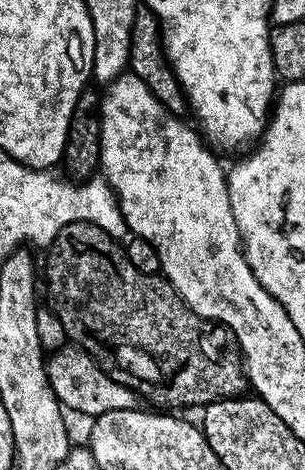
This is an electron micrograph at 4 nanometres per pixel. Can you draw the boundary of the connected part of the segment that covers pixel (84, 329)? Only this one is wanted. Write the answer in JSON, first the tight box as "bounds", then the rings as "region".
{"bounds":[44,222,248,407],"region":[[[73,222],[68,224],[56,236],[56,240],[48,247],[50,255],[46,258],[46,270],[44,266],[44,286],[50,289],[50,302],[54,305],[54,314],[58,317],[58,322],[62,325],[62,330],[67,334],[69,341],[90,354],[95,362],[113,376],[120,384],[130,387],[139,395],[155,394],[158,398],[163,398],[170,406],[198,406],[205,407],[211,402],[217,402],[219,398],[234,398],[243,393],[242,389],[247,389],[248,379],[242,364],[242,353],[238,351],[238,344],[234,340],[233,334],[222,328],[215,328],[213,325],[204,324],[188,304],[182,302],[182,298],[176,292],[176,288],[165,277],[158,274],[142,274],[134,267],[132,260],[127,256],[123,243],[112,237],[108,232],[104,232],[95,222]]]}

